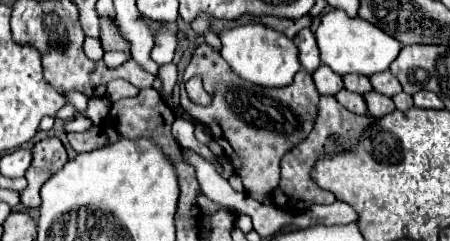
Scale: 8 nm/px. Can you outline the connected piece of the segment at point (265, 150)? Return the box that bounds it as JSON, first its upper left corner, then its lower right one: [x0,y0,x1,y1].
[180,43,320,201]

